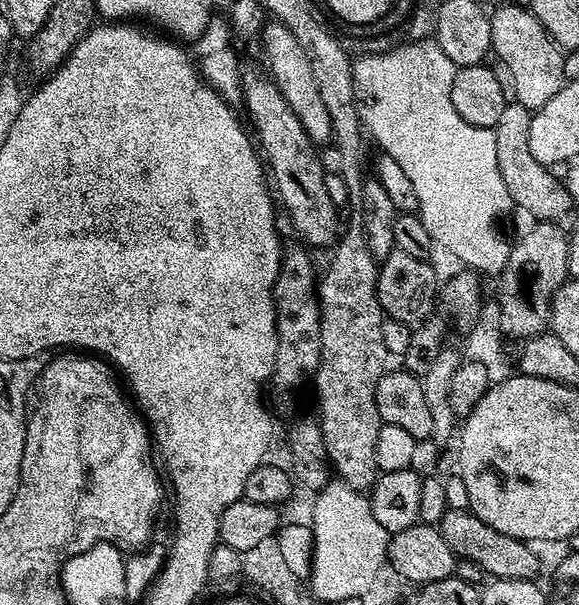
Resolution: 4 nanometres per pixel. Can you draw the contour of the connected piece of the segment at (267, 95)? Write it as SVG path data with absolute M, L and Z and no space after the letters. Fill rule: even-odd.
M267 72L243 74L242 105L248 108L248 117L253 125L251 128L262 150L263 160L270 170L275 196L282 209L284 204L297 235L308 245L331 246L341 232L342 217L340 221L339 215L336 214L339 213L337 205L330 203L324 178L326 166L316 154L317 146L306 135L306 127L302 127L298 115L290 111L290 103L282 99L282 91L278 91L276 82Z

